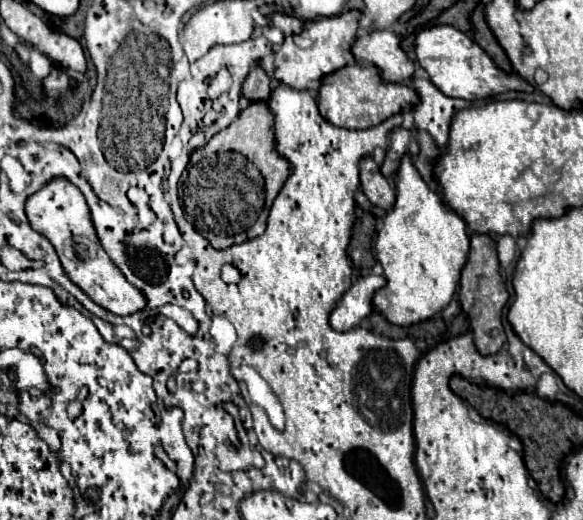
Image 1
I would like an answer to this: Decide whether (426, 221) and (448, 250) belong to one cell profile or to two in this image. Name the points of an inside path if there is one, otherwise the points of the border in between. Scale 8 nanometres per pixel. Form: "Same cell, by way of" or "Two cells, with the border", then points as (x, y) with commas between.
Same cell, by way of (442, 247)

